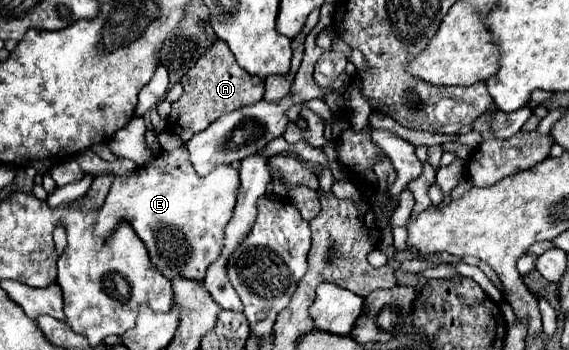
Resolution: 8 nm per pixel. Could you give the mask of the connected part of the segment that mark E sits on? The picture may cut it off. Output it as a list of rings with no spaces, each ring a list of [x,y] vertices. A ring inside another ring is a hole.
[[[180,145],[174,151],[164,151],[164,153],[156,155],[148,165],[138,167],[132,175],[126,175],[126,177],[116,175],[112,181],[112,187],[108,191],[108,197],[106,197],[104,205],[100,207],[94,231],[98,231],[98,235],[104,235],[100,231],[112,231],[116,227],[116,223],[126,219],[132,225],[132,229],[136,231],[136,235],[140,237],[140,241],[146,245],[152,265],[166,279],[172,281],[176,277],[182,277],[182,279],[192,279],[192,281],[202,283],[206,277],[208,265],[216,259],[216,255],[220,255],[220,247],[222,247],[222,239],[224,239],[222,229],[232,219],[238,187],[240,187],[238,169],[234,169],[228,163],[220,163],[208,175],[200,177],[188,159],[188,149],[184,145]]]

